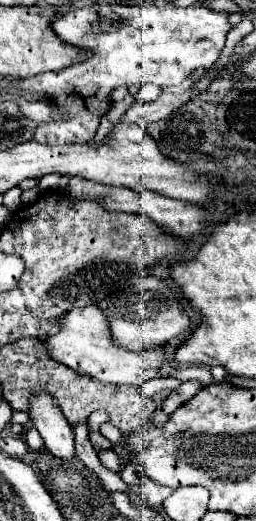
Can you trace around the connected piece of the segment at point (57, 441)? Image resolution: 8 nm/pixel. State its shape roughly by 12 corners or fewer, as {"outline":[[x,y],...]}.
{"outline":[[49,394],[31,398],[45,448],[59,460],[75,454],[73,430]]}

